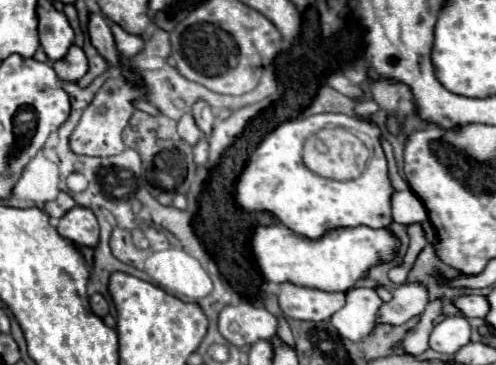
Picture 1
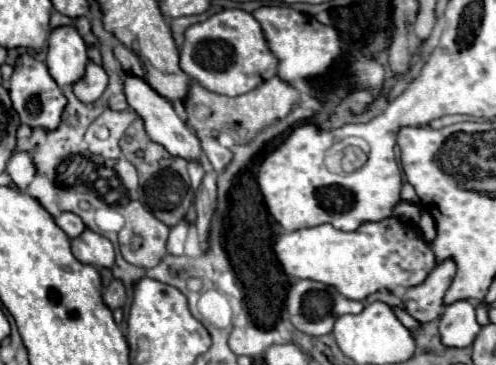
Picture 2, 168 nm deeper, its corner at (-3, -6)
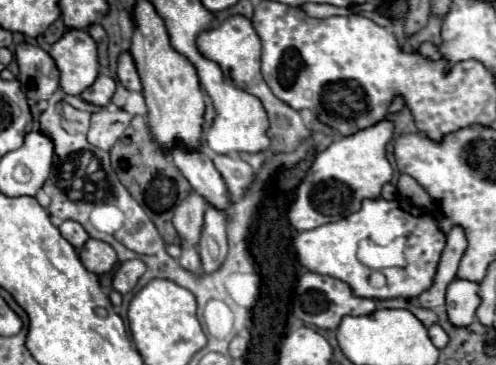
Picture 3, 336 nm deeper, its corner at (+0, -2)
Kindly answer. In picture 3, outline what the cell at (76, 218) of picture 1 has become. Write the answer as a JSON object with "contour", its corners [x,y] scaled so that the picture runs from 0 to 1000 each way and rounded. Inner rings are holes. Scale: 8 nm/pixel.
{"contour":[[[177,652],[173,668],[157,685],[157,701],[165,712],[165,723],[190,745],[190,751],[210,751],[222,745],[234,723],[234,690],[218,663],[206,658],[190,658]]]}

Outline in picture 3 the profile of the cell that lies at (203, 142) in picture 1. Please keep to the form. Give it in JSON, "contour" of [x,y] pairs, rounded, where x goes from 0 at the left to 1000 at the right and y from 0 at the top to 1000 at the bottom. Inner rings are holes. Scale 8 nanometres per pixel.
{"contour":[[[415,559],[415,586],[411,586],[411,619],[407,619],[407,641],[403,641],[399,690],[403,690],[411,745],[431,745],[452,718],[456,690],[460,690],[456,592],[452,592],[448,575],[440,575],[427,559]]]}

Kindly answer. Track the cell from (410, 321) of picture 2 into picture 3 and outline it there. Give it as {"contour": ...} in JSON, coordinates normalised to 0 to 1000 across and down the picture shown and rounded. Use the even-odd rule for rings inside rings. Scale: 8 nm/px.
{"contour":[[[871,888],[871,893],[863,899],[863,921],[867,921],[867,932],[871,932],[871,942],[875,942],[879,953],[891,953],[891,948],[903,937],[899,910],[895,910],[883,888]]]}

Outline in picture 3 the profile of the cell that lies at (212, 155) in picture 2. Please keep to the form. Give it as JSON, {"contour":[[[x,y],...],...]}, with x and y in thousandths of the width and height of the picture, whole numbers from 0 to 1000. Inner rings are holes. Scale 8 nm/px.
{"contour":[[[435,422],[431,455],[448,477],[448,488],[460,510],[460,526],[468,537],[484,537],[484,526],[492,526],[492,515],[500,515],[504,493],[512,482],[508,460],[472,422]]]}

